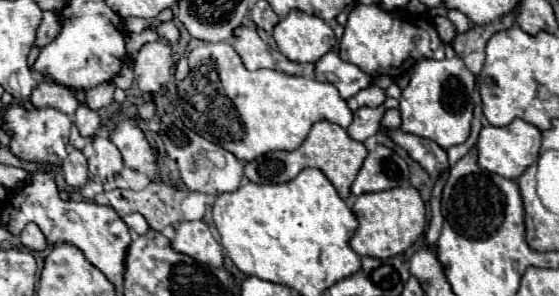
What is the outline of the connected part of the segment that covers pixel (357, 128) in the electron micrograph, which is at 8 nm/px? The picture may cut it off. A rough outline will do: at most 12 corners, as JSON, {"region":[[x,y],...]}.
{"region":[[386,106],[358,108],[348,134],[358,142],[380,130]]}

